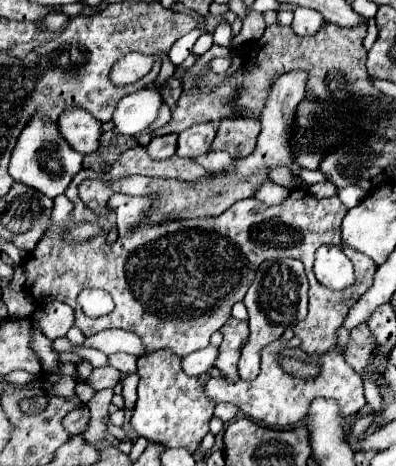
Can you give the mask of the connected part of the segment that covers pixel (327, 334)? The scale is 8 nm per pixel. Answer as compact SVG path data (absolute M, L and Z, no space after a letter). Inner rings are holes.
M299 188L291 190L285 202L277 206L267 206L257 198L249 198L233 204L221 216L163 220L155 226L147 224L143 218L153 202L155 198L131 198L121 193L108 200L109 208L117 214L115 228L119 240L115 244L109 244L105 236L85 244L67 244L59 234L49 232L23 264L27 268L25 290L37 304L53 300L69 304L75 310L75 326L79 326L85 336L121 328L135 332L143 340L147 352L171 348L175 354L187 356L209 346L211 334L231 316L231 306L243 300L263 260L291 256L305 264L305 274L309 278L309 314L293 332L301 338L301 348L309 356L323 356L337 346L337 330L343 326L349 308L371 288L377 272L377 264L371 258L347 248L347 256L357 274L355 286L337 292L315 280L315 250L323 244L341 242L345 204L337 196L317 200L307 190ZM237 244L239 258L217 258ZM83 288L109 290L115 302L113 312L101 318L85 316L77 304L77 296Z

